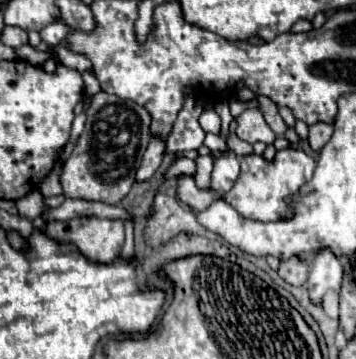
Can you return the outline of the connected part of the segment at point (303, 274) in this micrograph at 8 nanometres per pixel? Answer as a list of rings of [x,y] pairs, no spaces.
[[[287,258],[287,260],[281,260],[281,266],[277,272],[285,282],[289,282],[293,286],[301,286],[307,282],[309,262],[303,258]]]

